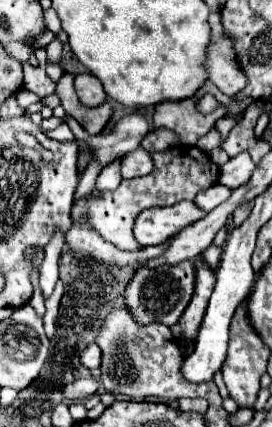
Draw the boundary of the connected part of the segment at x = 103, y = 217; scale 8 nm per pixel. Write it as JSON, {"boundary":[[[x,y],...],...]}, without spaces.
{"boundary":[[[178,145],[162,153],[154,153],[154,171],[144,177],[124,179],[118,189],[114,191],[92,191],[90,195],[78,199],[72,207],[72,219],[82,221],[86,219],[94,231],[118,249],[136,251],[140,245],[132,235],[132,225],[136,215],[148,207],[164,207],[174,205],[182,199],[194,199],[200,189],[206,189],[218,181],[218,165],[214,165],[208,153],[200,151],[198,147]]]}

